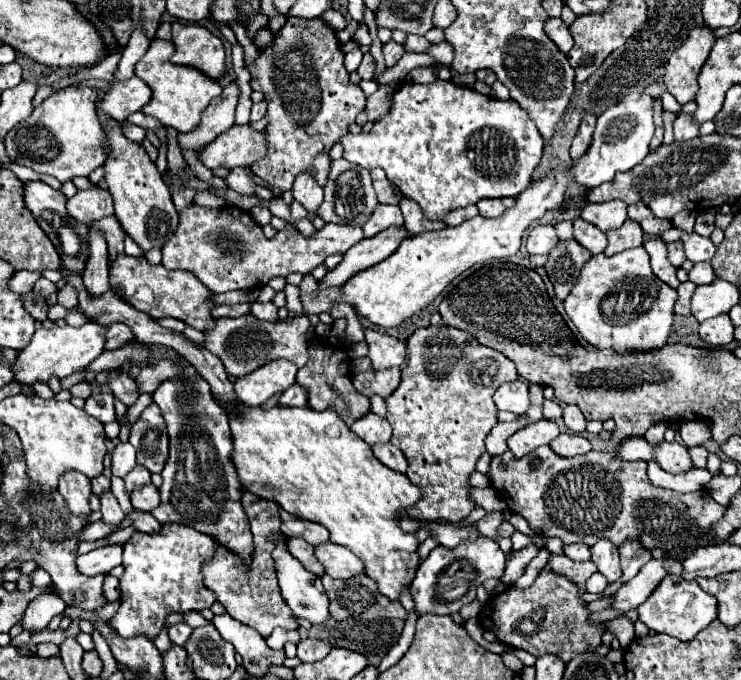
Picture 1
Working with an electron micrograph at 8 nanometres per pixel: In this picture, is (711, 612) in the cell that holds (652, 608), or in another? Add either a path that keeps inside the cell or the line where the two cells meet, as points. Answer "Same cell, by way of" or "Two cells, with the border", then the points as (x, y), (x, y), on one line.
Same cell, by way of (665, 622), (692, 627)

